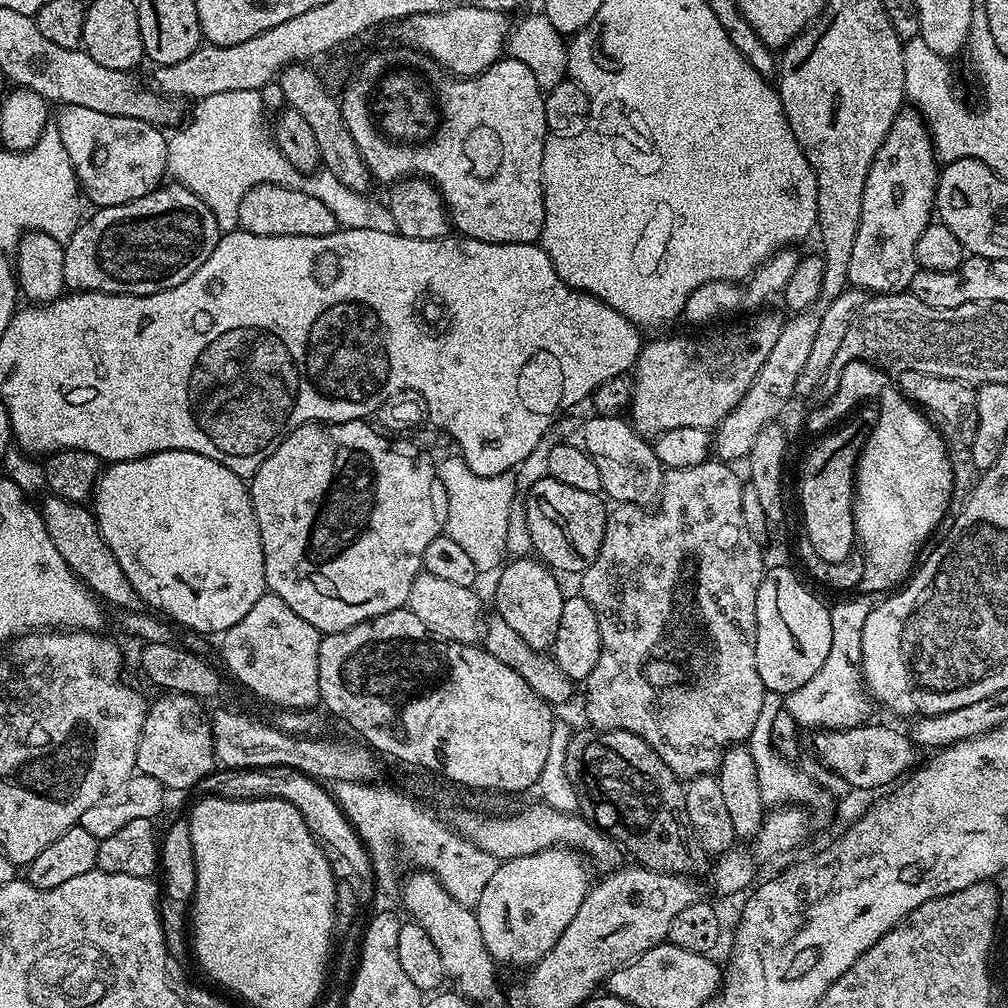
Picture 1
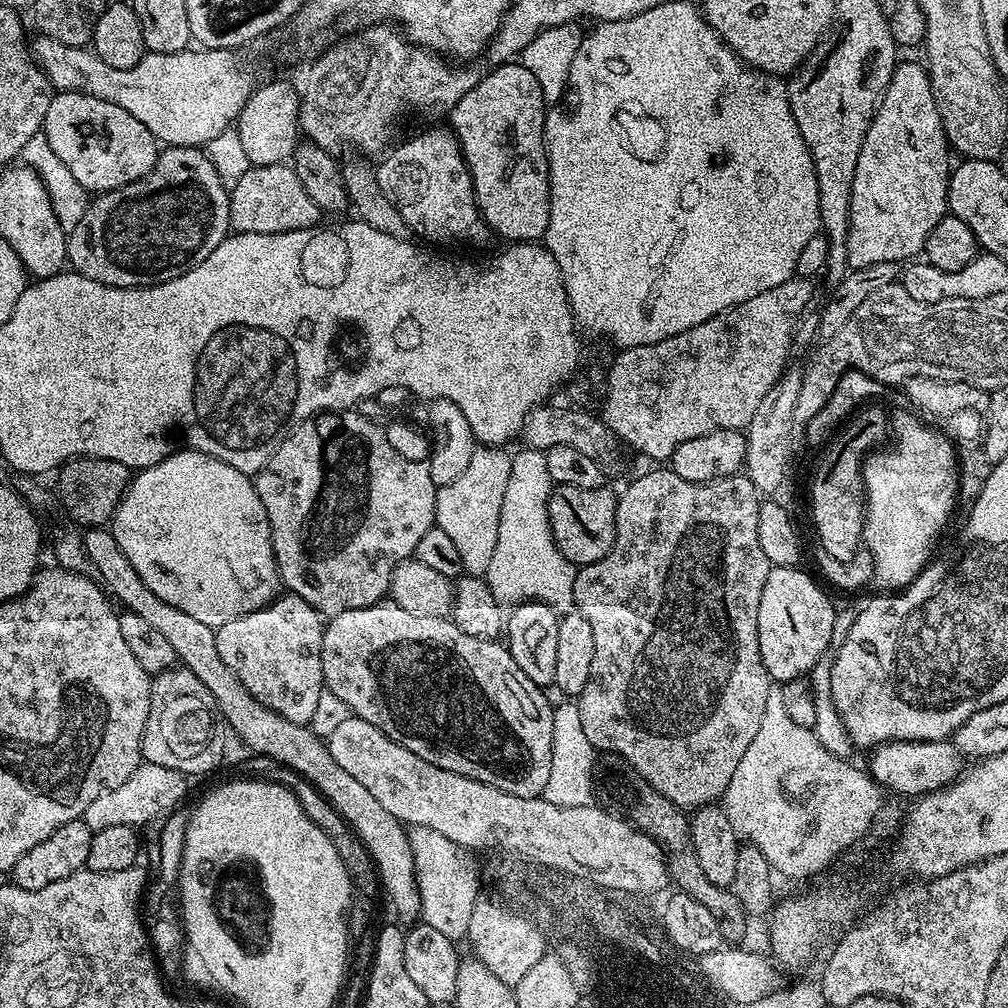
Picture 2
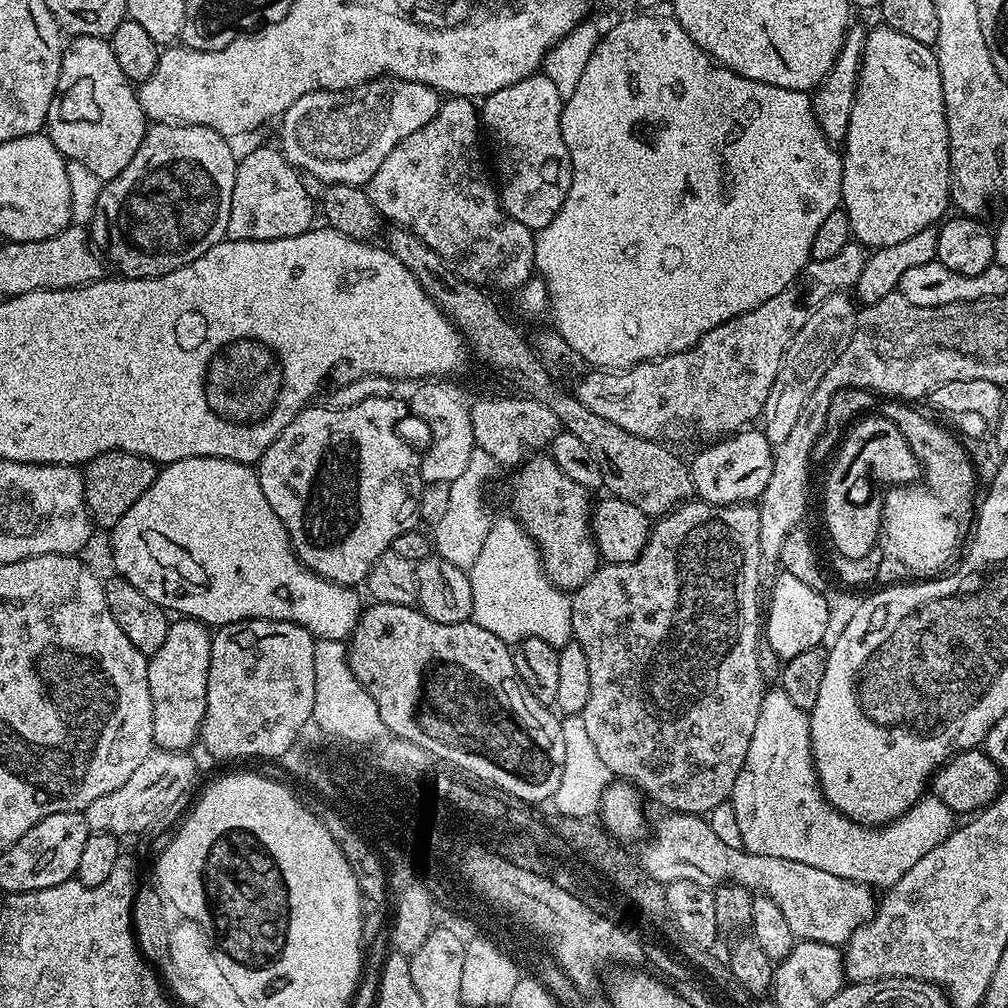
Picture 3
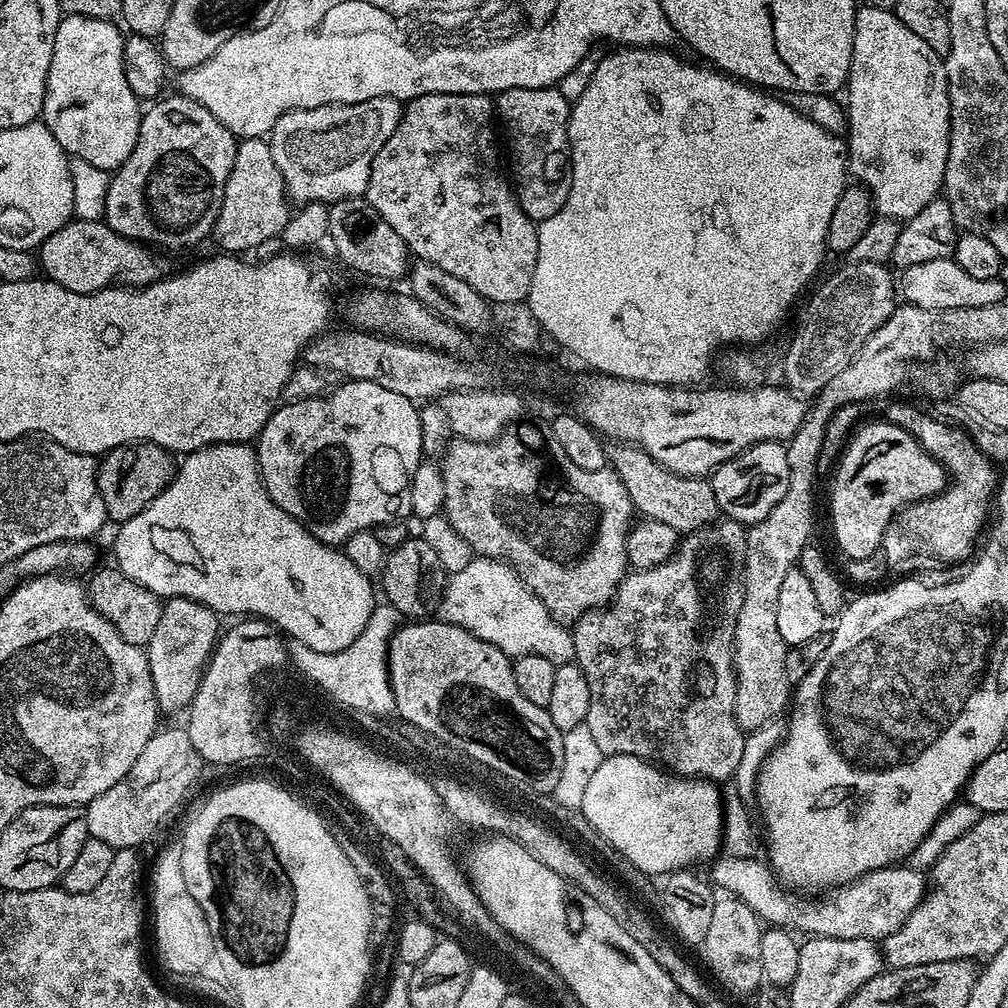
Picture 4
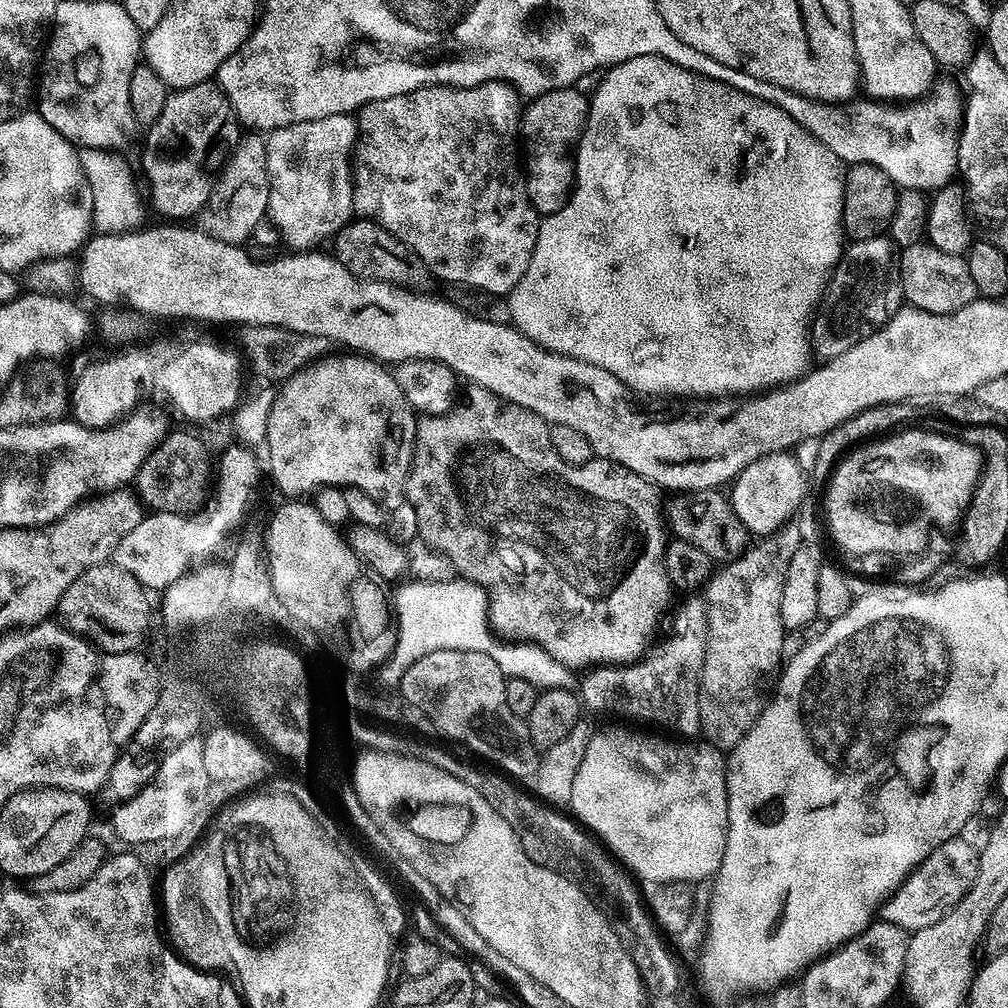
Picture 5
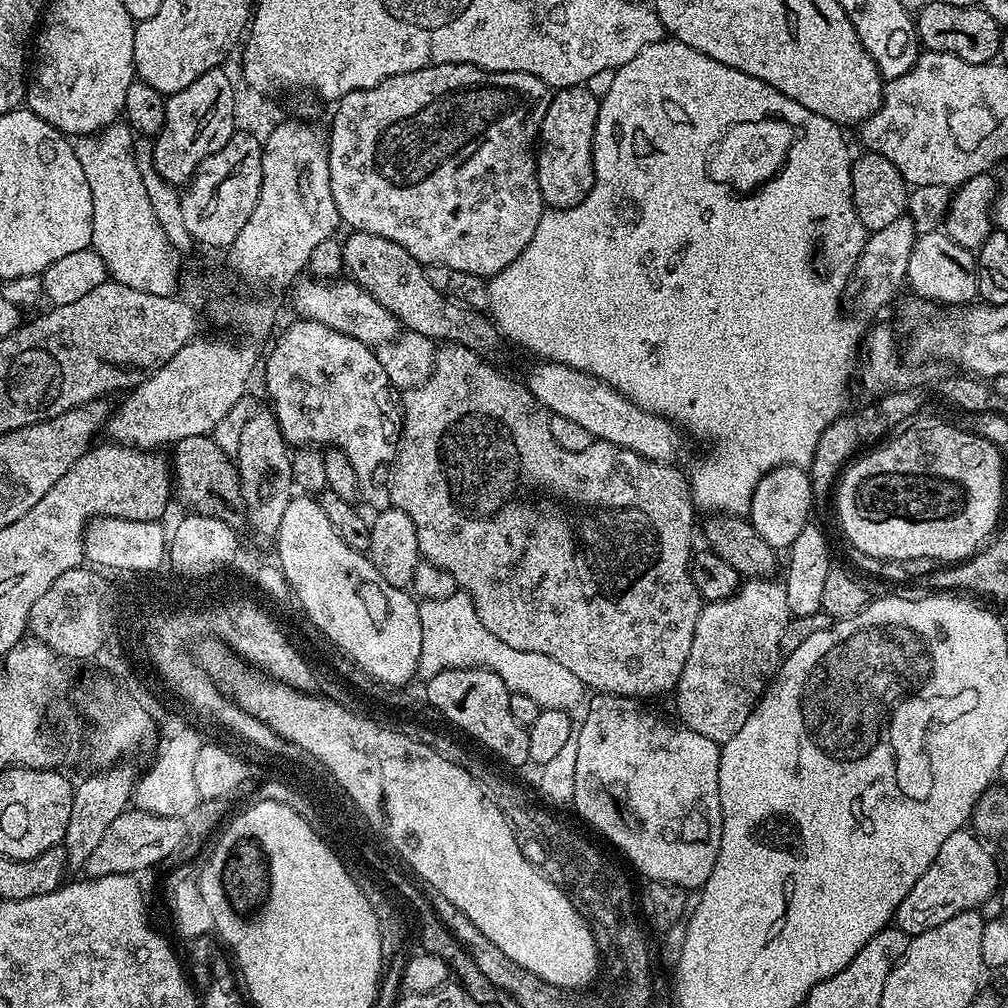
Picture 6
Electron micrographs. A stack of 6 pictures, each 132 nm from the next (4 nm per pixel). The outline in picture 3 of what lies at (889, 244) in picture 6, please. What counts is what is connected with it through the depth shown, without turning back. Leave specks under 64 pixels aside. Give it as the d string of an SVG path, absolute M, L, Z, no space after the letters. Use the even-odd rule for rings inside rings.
M844 290L830 294L830 298L826 298L817 308L809 311L802 330L798 330L790 346L786 346L782 366L778 366L778 378L774 378L774 386L770 386L770 394L764 403L762 431L773 446L786 442L795 420L798 419L798 410L806 406L806 398L814 394L818 382L822 382L822 374L826 374L826 370L834 366L842 350L850 346L850 338L856 329L857 319L857 301Z

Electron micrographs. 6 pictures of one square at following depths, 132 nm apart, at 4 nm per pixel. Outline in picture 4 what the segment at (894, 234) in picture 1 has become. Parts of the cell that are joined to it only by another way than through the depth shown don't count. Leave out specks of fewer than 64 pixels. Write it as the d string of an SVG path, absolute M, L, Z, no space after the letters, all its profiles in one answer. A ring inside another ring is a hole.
M860 6L856 9L856 29L854 30L854 50L852 51L852 69L848 71L848 104L846 103L846 151L848 153L848 171L856 176L861 185L868 189L872 196L872 207L881 217L901 222L914 218L922 206L941 195L948 161L948 135L950 134L950 98L948 97L948 75L944 69L941 53L930 50L918 34L914 34L898 22L895 11L887 8L869 8Z

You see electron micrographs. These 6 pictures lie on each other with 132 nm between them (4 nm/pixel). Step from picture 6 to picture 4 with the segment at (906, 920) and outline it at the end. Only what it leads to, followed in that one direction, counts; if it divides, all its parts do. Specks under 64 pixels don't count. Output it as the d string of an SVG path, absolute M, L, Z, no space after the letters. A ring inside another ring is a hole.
M724 856L717 859L711 865L711 868L711 883L717 889L725 888L723 890L725 893L746 902L746 906L750 906L750 910L754 910L765 925L787 926L792 930L797 928L798 931L805 932L803 935L808 938L825 936L826 938L866 938L877 942L883 941L885 936L894 934L904 925L906 918L910 918L912 911L922 903L926 895L925 873L911 866L893 866L879 868L876 872L868 872L865 876L859 876L857 880L851 880L848 884L840 885L831 894L825 895L828 896L825 900L816 901L803 900L800 897L803 895L792 890L786 890L785 885L776 879L771 867L760 858L742 860Z

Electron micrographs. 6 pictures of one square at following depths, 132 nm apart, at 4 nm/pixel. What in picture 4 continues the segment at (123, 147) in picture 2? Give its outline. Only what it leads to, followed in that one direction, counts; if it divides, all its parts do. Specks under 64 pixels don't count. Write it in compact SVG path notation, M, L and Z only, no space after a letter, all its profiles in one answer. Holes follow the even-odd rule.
M65 15L54 34L54 54L50 58L50 74L46 82L46 94L42 113L42 123L48 127L50 134L58 138L69 157L82 158L91 166L96 166L109 174L122 167L126 158L138 142L141 101L136 99L134 90L126 83L124 73L125 33L115 28L112 20L86 18L85 16Z

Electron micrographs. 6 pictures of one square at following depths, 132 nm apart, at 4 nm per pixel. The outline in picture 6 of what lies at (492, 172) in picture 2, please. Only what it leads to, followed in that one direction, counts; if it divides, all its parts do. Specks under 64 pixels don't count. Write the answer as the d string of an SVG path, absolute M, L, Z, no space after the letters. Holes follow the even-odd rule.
M587 86L553 91L552 101L546 110L546 118L542 118L538 137L540 145L536 152L538 190L549 209L573 208L590 194L596 181L592 144L599 109L600 97L590 94Z

